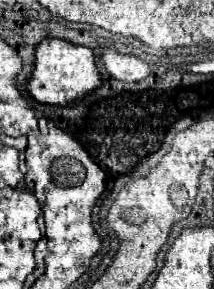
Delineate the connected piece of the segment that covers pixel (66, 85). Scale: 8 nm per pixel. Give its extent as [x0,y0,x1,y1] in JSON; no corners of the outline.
[28,39,100,105]

